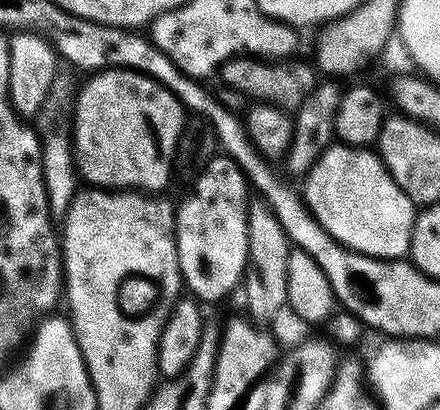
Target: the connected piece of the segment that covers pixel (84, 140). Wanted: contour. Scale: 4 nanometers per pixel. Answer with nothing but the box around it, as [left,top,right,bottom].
[74,71,185,193]

